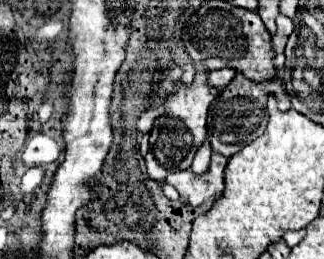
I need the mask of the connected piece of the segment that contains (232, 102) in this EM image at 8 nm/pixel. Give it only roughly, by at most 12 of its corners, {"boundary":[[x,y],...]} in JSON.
{"boundary":[[241,72],[209,110],[207,142],[233,156],[267,126],[265,102],[291,108],[281,78]]}

